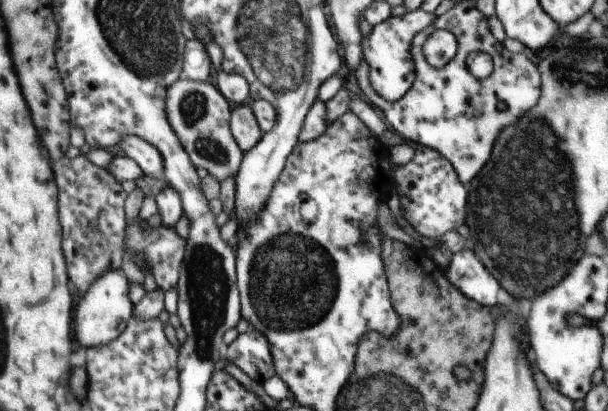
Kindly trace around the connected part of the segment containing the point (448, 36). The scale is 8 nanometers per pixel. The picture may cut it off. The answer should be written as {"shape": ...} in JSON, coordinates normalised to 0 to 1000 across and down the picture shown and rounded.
{"shape":[[[712,73],[696,102],[696,136],[712,165],[729,165],[748,131],[752,92],[738,73]]]}

